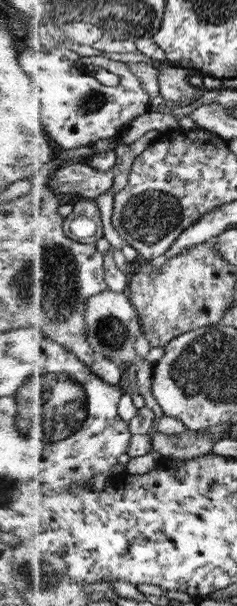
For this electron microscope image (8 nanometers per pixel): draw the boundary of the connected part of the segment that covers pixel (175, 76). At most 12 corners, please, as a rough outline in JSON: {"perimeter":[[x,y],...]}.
{"perimeter":[[161,68],[161,94],[166,100],[194,100],[209,90],[190,84],[192,70]]}

